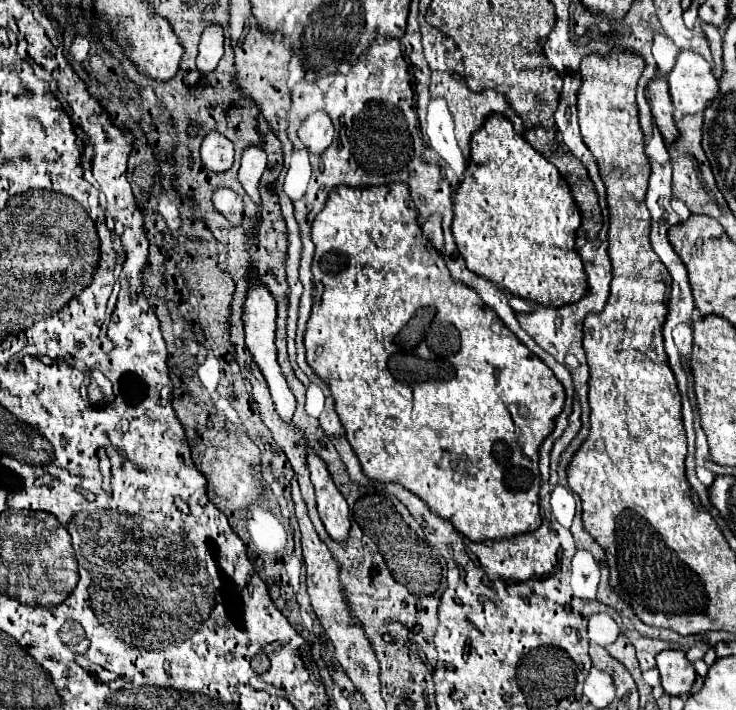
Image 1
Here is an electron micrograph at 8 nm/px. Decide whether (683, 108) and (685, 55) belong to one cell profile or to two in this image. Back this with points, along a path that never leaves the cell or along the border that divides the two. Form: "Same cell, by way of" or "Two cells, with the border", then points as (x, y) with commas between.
Same cell, by way of (684, 107)

